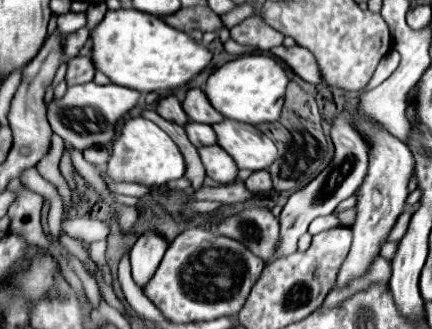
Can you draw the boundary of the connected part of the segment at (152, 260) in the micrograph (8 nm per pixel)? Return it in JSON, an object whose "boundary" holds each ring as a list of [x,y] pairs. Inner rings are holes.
{"boundary":[[[145,231],[137,237],[137,243],[131,247],[131,267],[133,267],[133,279],[137,285],[145,285],[147,279],[155,273],[159,267],[165,251],[167,251],[167,239],[159,235],[157,231]]]}

